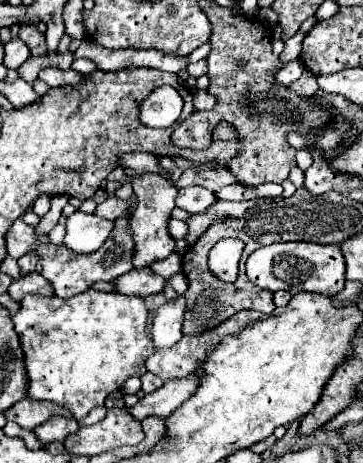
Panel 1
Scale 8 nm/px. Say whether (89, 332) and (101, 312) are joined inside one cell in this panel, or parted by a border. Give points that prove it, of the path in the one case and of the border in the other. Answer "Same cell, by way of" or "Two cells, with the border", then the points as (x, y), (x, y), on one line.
Same cell, by way of (99, 326)

